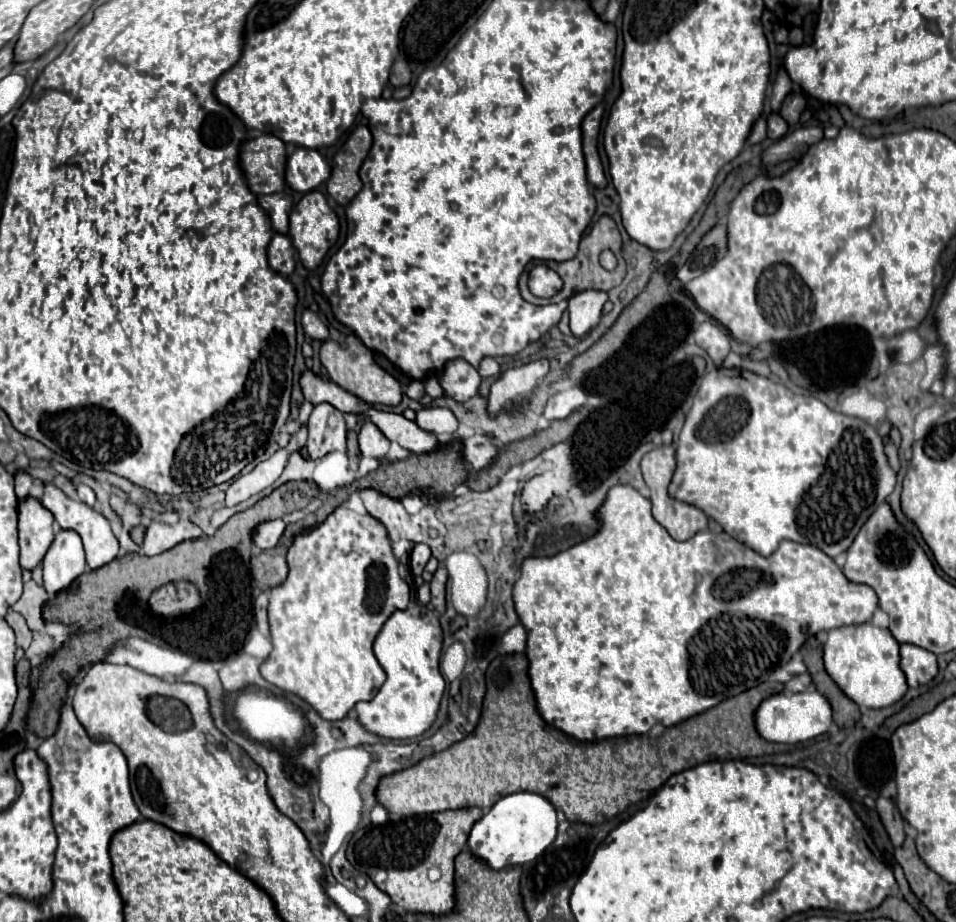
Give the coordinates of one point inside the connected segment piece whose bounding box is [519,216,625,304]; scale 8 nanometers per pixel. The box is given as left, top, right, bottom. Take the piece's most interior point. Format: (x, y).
(583, 272)

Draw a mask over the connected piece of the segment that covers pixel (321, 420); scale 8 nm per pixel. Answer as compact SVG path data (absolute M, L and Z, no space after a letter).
M319 404L313 408L309 422L307 452L313 460L327 456L329 452L347 452L347 426L343 414L331 404Z

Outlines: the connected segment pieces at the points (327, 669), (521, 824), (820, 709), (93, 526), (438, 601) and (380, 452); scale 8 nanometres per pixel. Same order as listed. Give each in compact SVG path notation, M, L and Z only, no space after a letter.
M337 508L321 526L313 528L311 532L307 534L299 534L289 552L287 552L287 564L289 564L289 576L283 584L279 584L277 588L271 590L271 598L269 598L269 626L271 626L271 640L273 640L273 652L269 654L269 658L263 662L261 666L261 674L267 682L275 684L277 688L285 690L285 692L291 692L291 694L297 694L301 696L307 704L311 704L317 714L325 720L343 720L353 708L355 708L355 702L369 702L377 692L379 688L383 686L387 674L383 674L383 668L379 666L375 654L373 654L373 642L379 634L379 630L383 628L383 624L387 622L387 618L395 612L395 610L405 610L407 604L409 604L409 586L407 582L399 576L397 572L397 560L391 552L391 542L387 538L387 532L385 528L369 514L361 516L349 508Z
M517 792L503 796L471 830L469 848L475 856L483 858L493 870L507 866L527 864L535 860L557 838L557 810L555 806L535 792Z
M809 688L799 694L775 694L767 698L759 706L755 720L757 720L757 730L765 740L797 744L825 734L833 724L833 708L821 692L817 692L815 688Z
M45 484L45 494L43 494L41 502L43 502L43 506L45 506L47 510L51 510L51 514L55 516L55 520L57 520L57 524L59 524L61 530L75 530L75 532L81 536L83 546L85 546L85 552L87 552L87 566L89 566L91 570L97 570L97 568L101 568L101 566L105 566L105 564L109 564L111 560L117 558L117 554L119 554L119 542L117 542L115 534L111 532L111 526L109 526L107 518L103 518L101 514L93 512L93 510L91 510L87 504L83 504L83 502L69 500L69 498L67 498L59 488L55 488L53 484Z
M439 566L431 580L431 604L439 614L445 612L445 584L447 584L447 570Z
M365 422L359 432L359 448L363 456L383 458L389 452L389 440L373 422Z

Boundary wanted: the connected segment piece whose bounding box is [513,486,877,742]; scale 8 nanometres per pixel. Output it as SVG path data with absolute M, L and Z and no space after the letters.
M615 486L609 490L605 504L599 510L603 520L603 528L591 540L585 540L565 552L559 552L553 558L527 558L521 564L521 578L513 586L513 602L515 610L527 630L527 658L529 658L529 678L537 698L537 708L543 720L561 732L581 740L592 742L615 736L629 736L629 734L647 734L651 726L661 724L665 728L685 722L697 714L707 712L709 708L721 704L727 698L733 698L745 690L755 688L757 684L765 682L771 670L785 666L791 656L803 646L803 642L821 632L833 630L845 624L863 624L869 622L877 608L877 594L865 584L849 582L841 568L823 554L819 548L811 544L797 544L791 540L783 540L779 548L769 556L763 558L761 554L753 552L745 544L737 542L725 532L711 532L703 530L697 532L693 538L679 542L667 534L667 530L653 518L651 514L651 500L643 498L633 486Z

